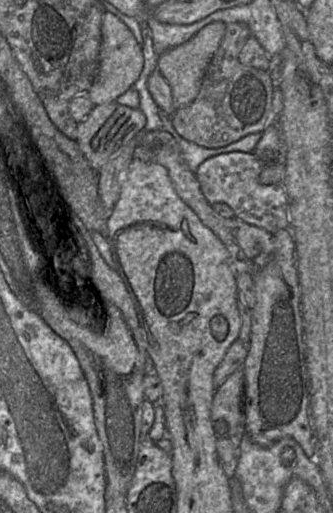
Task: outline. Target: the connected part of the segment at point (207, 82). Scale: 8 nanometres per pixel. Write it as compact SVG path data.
M243 22L227 25L197 97L171 116L173 127L184 139L205 148L222 148L250 134L262 133L267 127L271 120L274 74L240 63L239 54L250 36L249 27Z

